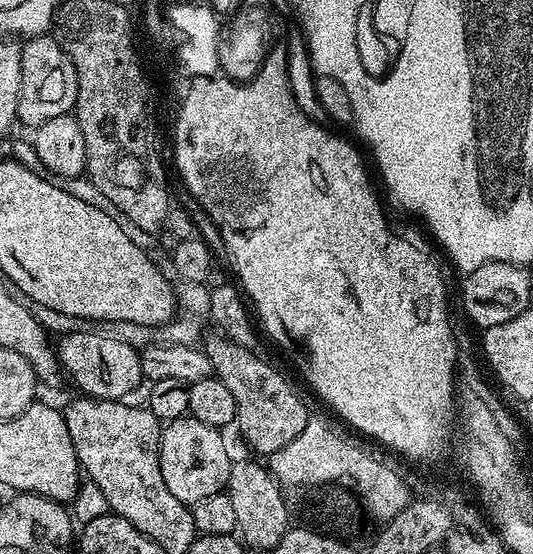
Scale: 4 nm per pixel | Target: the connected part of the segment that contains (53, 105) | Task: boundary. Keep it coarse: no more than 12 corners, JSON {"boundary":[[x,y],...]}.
{"boundary":[[50,34],[21,47],[17,123],[73,113],[72,58]]}

